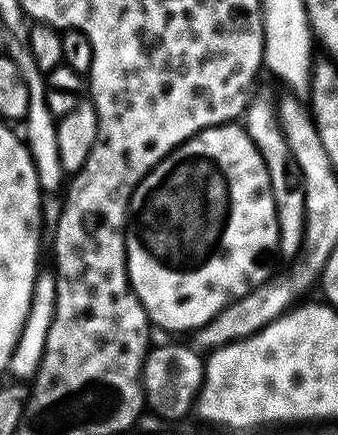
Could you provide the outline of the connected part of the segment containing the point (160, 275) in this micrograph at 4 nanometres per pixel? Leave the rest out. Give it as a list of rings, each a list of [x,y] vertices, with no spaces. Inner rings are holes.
[[[229,123],[227,125],[215,125],[209,129],[195,133],[190,139],[183,141],[178,148],[170,151],[166,159],[162,159],[146,174],[138,183],[138,187],[132,193],[128,204],[128,228],[126,230],[126,251],[128,252],[128,281],[132,284],[132,290],[138,295],[142,307],[148,312],[149,322],[153,326],[161,325],[164,329],[173,329],[176,333],[195,331],[214,315],[218,315],[231,301],[245,297],[250,290],[263,285],[269,280],[268,260],[278,249],[278,219],[274,199],[270,191],[270,179],[266,175],[266,163],[262,163],[262,155],[254,147],[250,135],[240,123]]]

